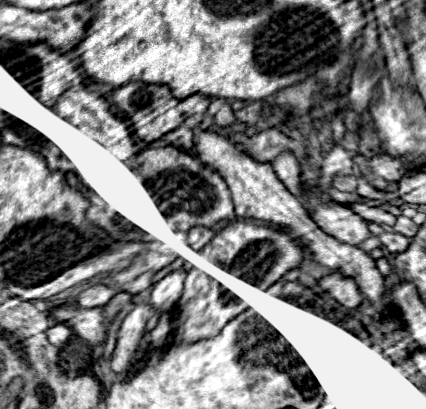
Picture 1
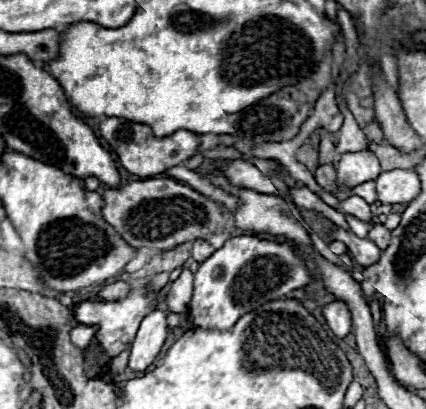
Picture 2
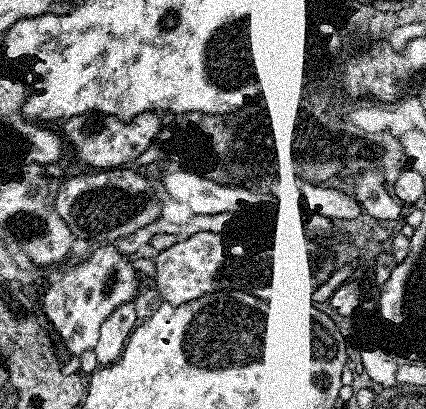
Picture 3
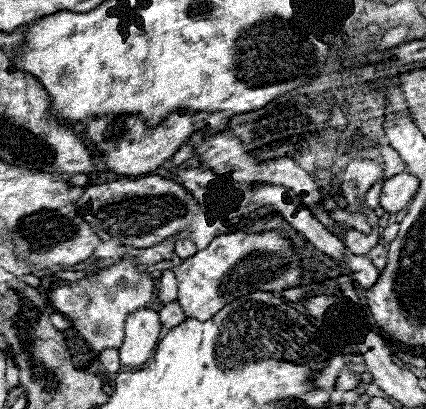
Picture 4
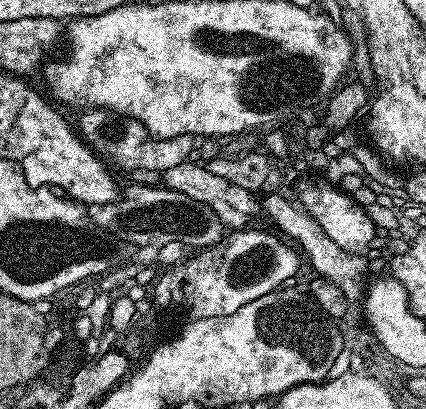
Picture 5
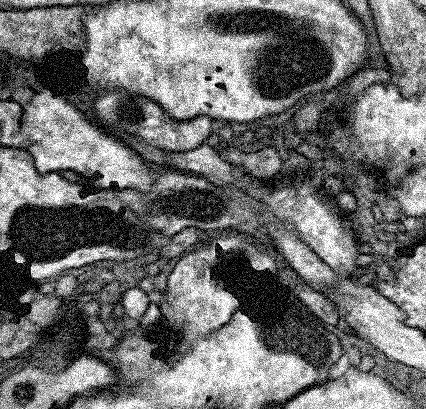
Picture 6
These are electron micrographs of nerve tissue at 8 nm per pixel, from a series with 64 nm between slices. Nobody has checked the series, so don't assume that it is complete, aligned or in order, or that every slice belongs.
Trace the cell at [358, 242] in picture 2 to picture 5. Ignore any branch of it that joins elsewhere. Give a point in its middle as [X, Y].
[396, 247]

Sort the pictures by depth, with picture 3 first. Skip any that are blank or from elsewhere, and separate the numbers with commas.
3, 4, 2, 1, 5, 6

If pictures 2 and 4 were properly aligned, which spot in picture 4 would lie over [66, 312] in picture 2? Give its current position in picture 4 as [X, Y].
[40, 296]

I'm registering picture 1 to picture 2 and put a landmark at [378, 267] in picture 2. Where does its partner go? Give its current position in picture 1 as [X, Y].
[407, 257]

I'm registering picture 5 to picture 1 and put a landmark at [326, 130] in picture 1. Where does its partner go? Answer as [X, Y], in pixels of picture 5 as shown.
[309, 150]

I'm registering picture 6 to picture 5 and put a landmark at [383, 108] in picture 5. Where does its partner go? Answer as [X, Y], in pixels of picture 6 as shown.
[367, 108]

